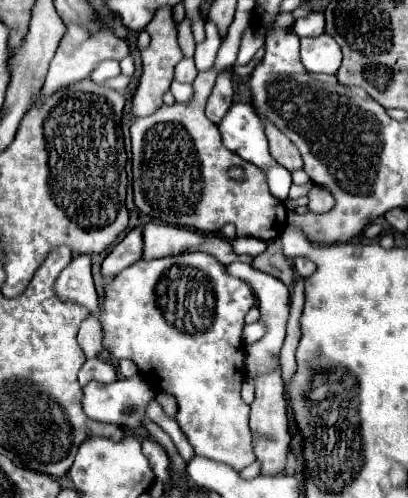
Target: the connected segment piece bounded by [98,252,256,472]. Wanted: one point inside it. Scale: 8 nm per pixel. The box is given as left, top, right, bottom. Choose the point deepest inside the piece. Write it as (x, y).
(204, 370)

